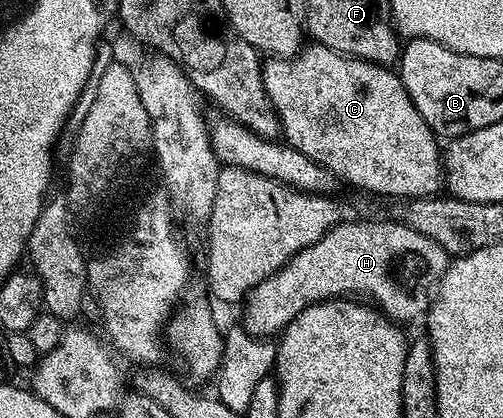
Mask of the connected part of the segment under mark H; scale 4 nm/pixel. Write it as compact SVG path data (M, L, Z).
M384 219L384 221L343 221L333 227L317 243L305 247L291 261L273 275L269 275L261 283L257 283L245 298L243 320L241 325L254 337L270 338L273 333L278 334L305 307L317 305L332 299L362 299L367 303L374 303L379 312L391 318L396 323L415 321L426 314L433 296L433 290L449 264L449 254L433 239L425 239L421 231L413 231L413 227L404 225L401 221Z

